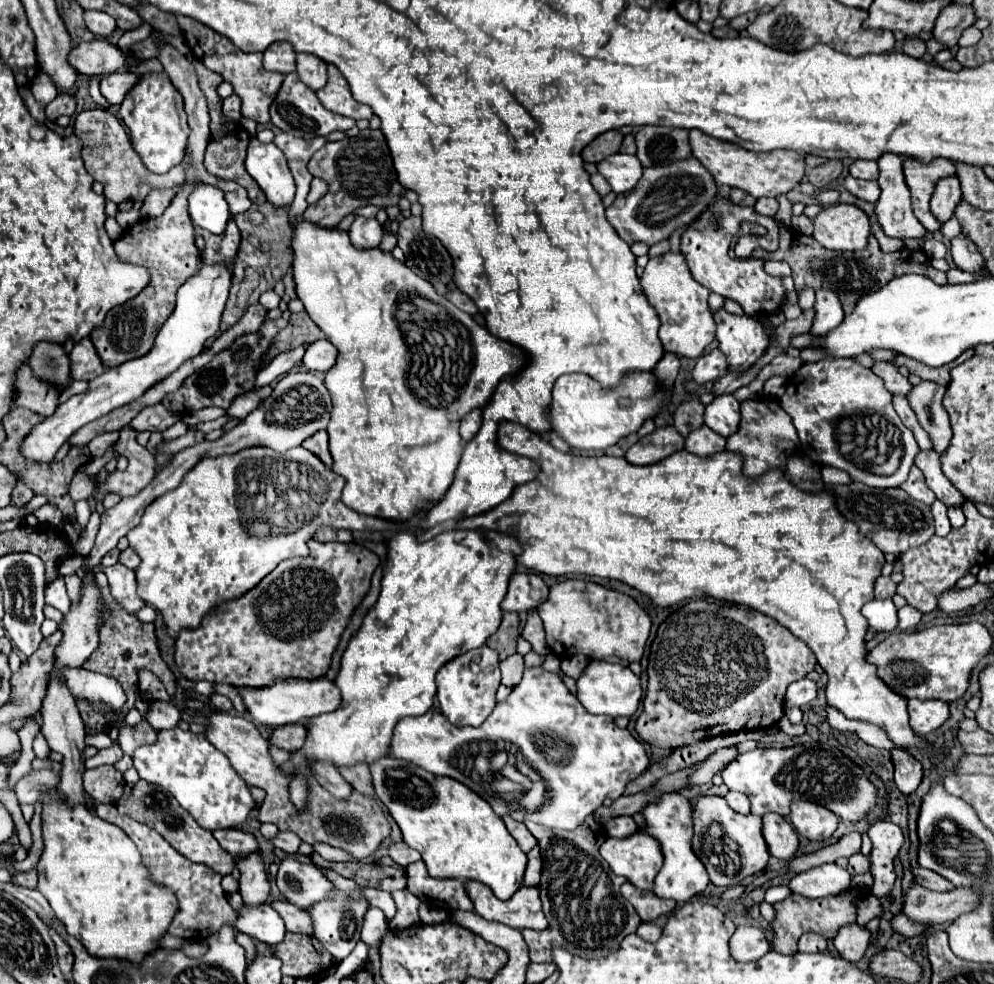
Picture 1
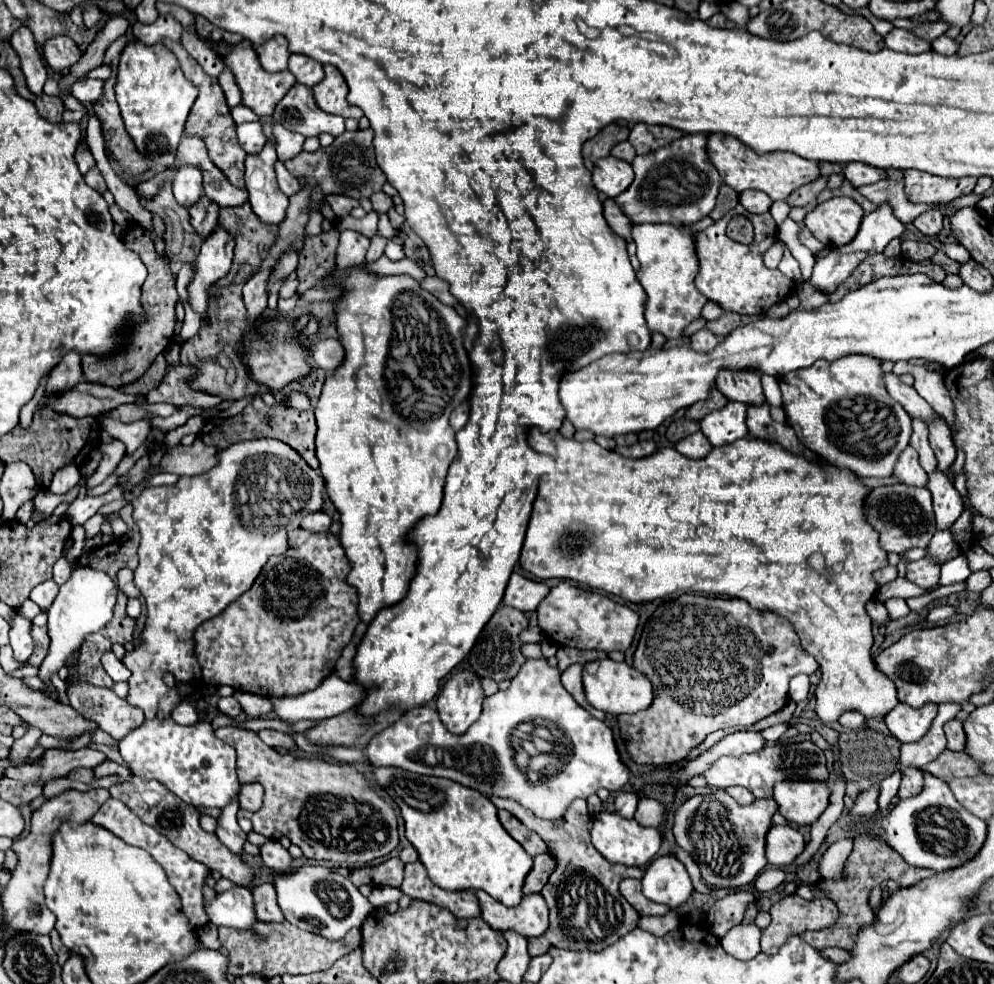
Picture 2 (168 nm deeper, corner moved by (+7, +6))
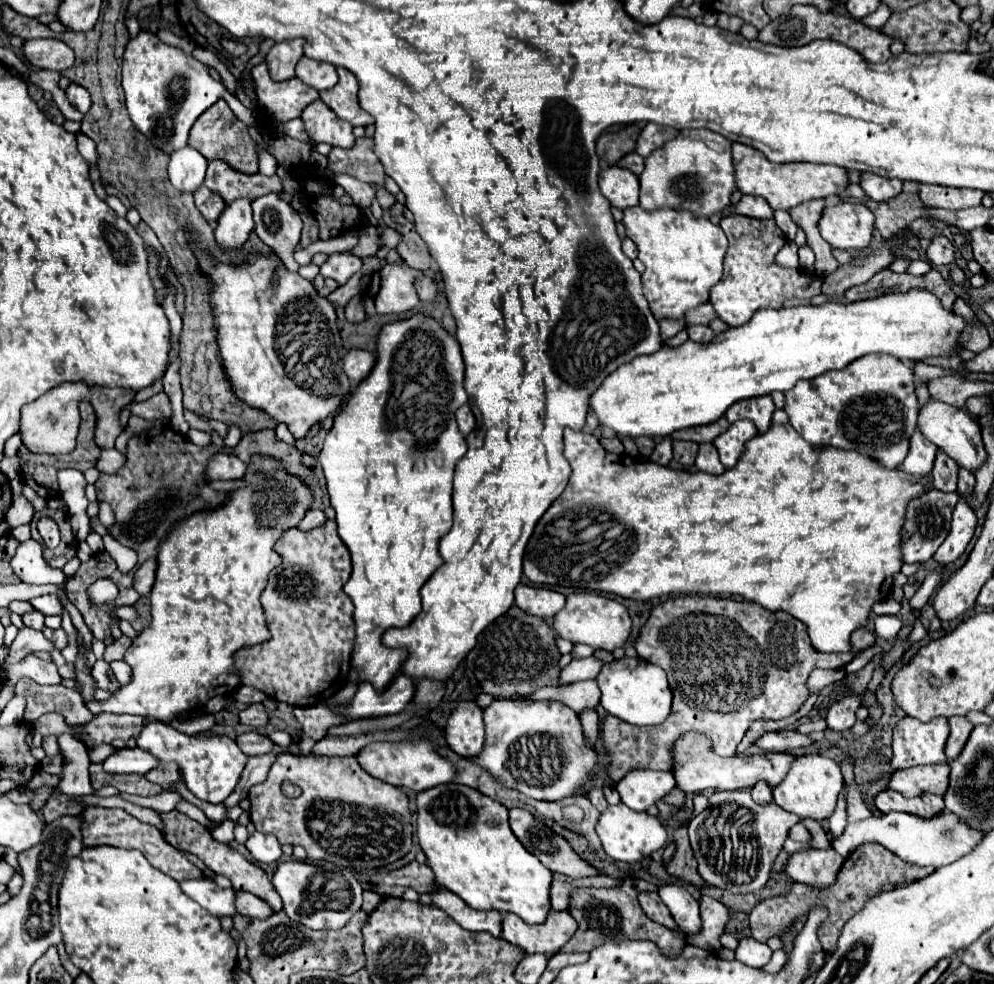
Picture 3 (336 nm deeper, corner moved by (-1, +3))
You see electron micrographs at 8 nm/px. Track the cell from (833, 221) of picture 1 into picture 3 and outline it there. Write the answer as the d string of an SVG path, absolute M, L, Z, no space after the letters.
M837 202L825 206L819 220L819 232L831 244L831 248L853 252L867 248L875 232L873 222L873 212L869 212L869 208L863 204Z

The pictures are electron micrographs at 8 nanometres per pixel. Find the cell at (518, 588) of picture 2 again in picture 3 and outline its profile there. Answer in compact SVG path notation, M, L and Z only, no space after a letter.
M519 584L515 588L515 606L539 618L553 618L565 604L565 596L547 588L533 588Z

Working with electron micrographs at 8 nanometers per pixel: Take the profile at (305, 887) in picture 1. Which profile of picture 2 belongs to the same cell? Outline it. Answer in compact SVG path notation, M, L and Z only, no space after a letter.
M267 841L265 845L261 845L261 859L279 875L293 871L293 857L285 847L281 847L279 841Z

